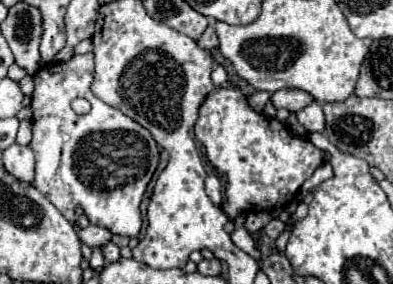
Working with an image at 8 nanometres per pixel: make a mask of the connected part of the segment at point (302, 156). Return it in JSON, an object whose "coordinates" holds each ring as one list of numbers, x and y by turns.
{"coordinates":[[220,88,206,96,194,134,204,144,214,168,226,174,226,200,222,202,222,210,230,220,252,208,270,210,270,206,286,204,314,170,324,164,322,150,310,144,310,140,294,136,276,118,254,112,238,88]]}

